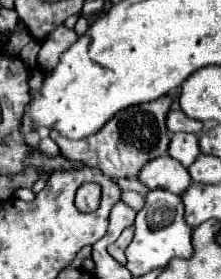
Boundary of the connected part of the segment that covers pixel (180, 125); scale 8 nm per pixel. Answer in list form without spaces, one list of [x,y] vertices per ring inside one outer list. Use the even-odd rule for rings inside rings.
[[[170,110],[166,124],[168,124],[168,132],[170,132],[170,134],[176,134],[176,132],[200,134],[200,132],[202,132],[202,122],[188,118],[182,110]]]

